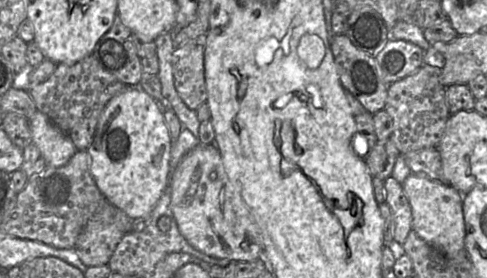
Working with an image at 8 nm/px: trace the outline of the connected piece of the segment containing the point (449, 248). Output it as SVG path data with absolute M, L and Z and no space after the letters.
M411 173L405 179L402 187L412 209L412 229L448 259L455 261L467 259L462 209L463 195L449 184L443 184L415 173Z

